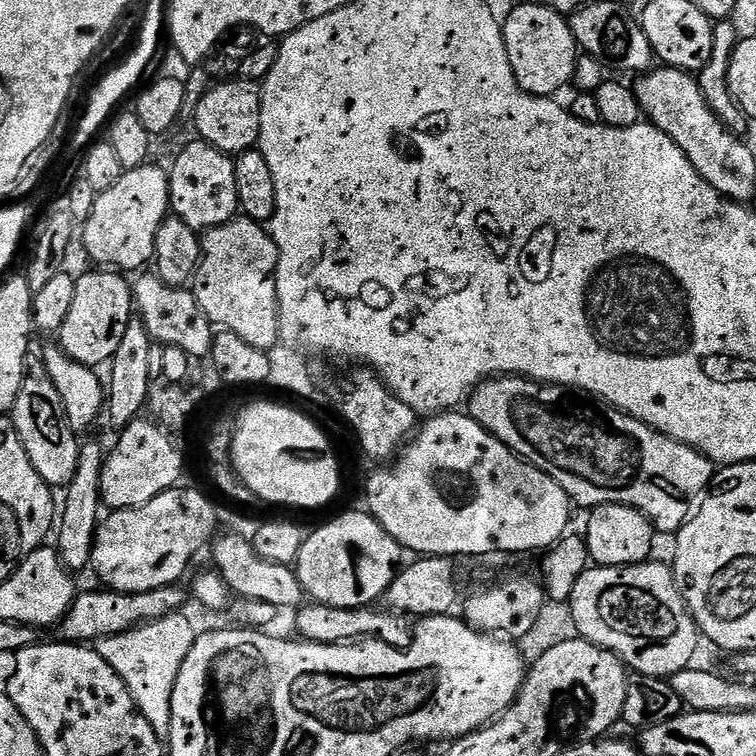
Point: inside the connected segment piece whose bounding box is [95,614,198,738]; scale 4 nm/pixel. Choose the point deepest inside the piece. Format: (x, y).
(149, 658)

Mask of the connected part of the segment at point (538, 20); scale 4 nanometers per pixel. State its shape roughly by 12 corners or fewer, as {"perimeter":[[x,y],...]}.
{"perimeter":[[531,2],[502,27],[518,86],[552,98],[573,83],[565,13]]}

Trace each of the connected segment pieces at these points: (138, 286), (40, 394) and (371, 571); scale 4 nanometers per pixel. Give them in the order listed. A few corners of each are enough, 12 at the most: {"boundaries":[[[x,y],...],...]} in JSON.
{"boundaries":[[[155,274],[132,284],[151,339],[211,357],[214,325],[188,288]],[[29,375],[10,419],[38,474],[72,483],[82,447],[47,375]],[[370,512],[305,537],[296,573],[313,601],[383,597],[403,548]]]}

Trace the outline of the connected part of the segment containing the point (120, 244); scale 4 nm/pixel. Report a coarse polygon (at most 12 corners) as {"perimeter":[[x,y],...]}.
{"perimeter":[[149,162],[97,195],[84,248],[108,270],[153,263],[169,173]]}

